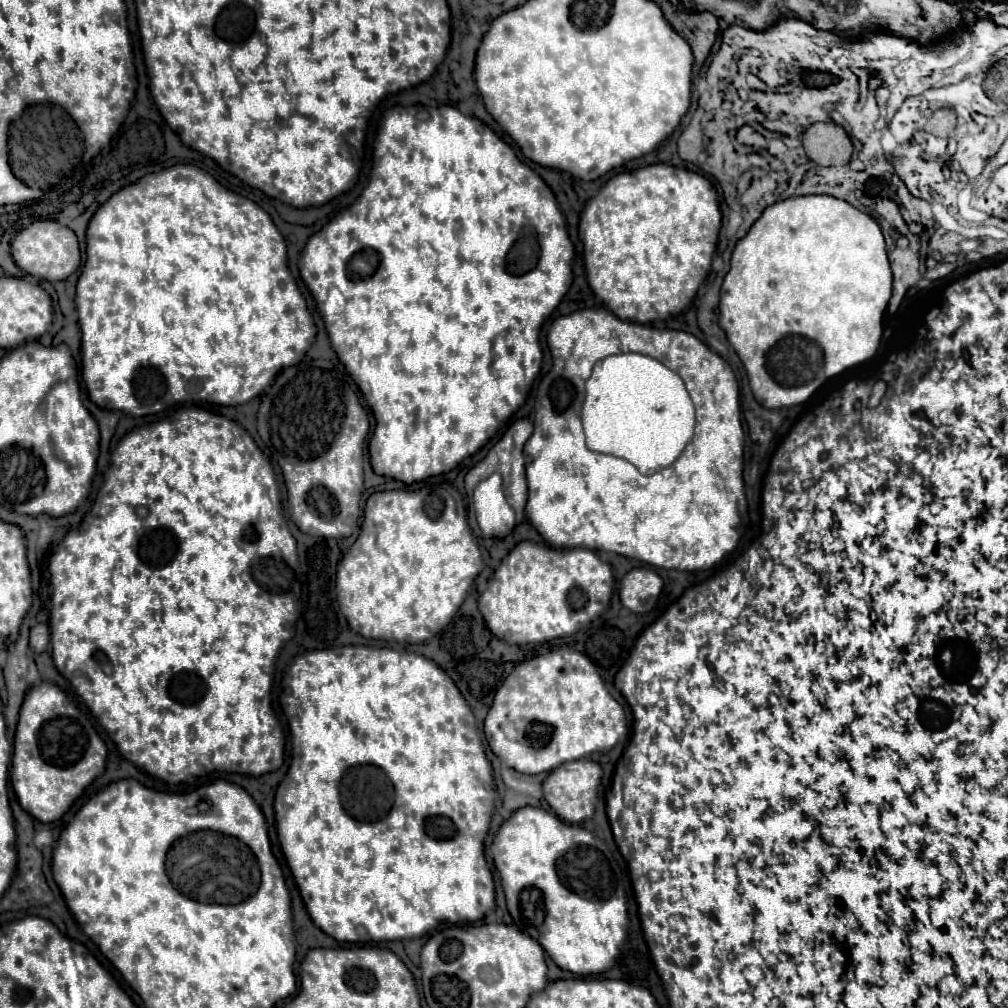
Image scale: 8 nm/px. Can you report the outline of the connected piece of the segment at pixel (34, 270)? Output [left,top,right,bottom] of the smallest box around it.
[12,220,80,282]

